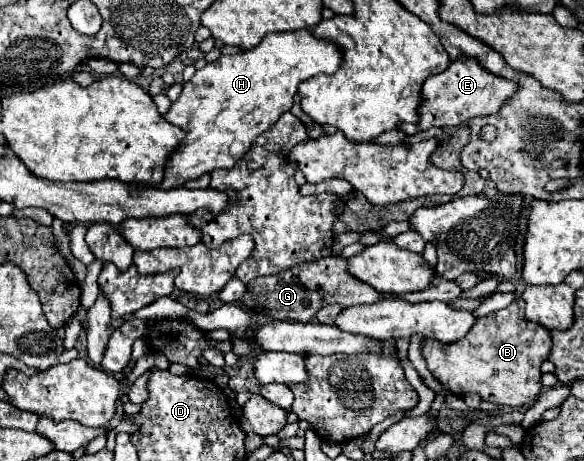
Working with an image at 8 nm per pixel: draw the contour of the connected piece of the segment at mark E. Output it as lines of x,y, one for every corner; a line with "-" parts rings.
459,58
449,64
441,74
433,74
423,84
425,102
421,104
421,126
427,130
431,126
459,126
475,116
497,114
501,104
505,104
513,94
517,94
517,84
507,78
497,78
497,74
489,74
477,58

